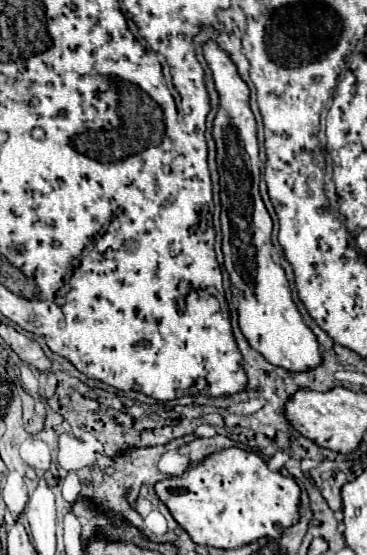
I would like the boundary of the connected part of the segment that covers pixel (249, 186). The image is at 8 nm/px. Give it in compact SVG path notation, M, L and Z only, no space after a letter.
M208 42L204 46L204 58L208 60L212 72L214 72L214 82L216 90L220 94L220 110L214 120L214 130L212 136L216 140L216 150L218 150L218 172L220 172L220 200L222 200L222 252L224 252L224 266L230 274L232 282L232 296L238 302L238 322L244 338L248 344L260 352L270 364L284 368L288 372L308 372L320 366L322 354L320 354L320 344L314 336L314 332L304 324L296 304L292 302L292 294L288 288L288 280L284 276L284 270L280 264L274 262L272 258L272 218L262 202L262 196L258 192L260 184L260 158L258 158L258 138L256 138L256 120L248 104L248 86L244 80L238 76L234 62L230 56L220 50L214 42Z

